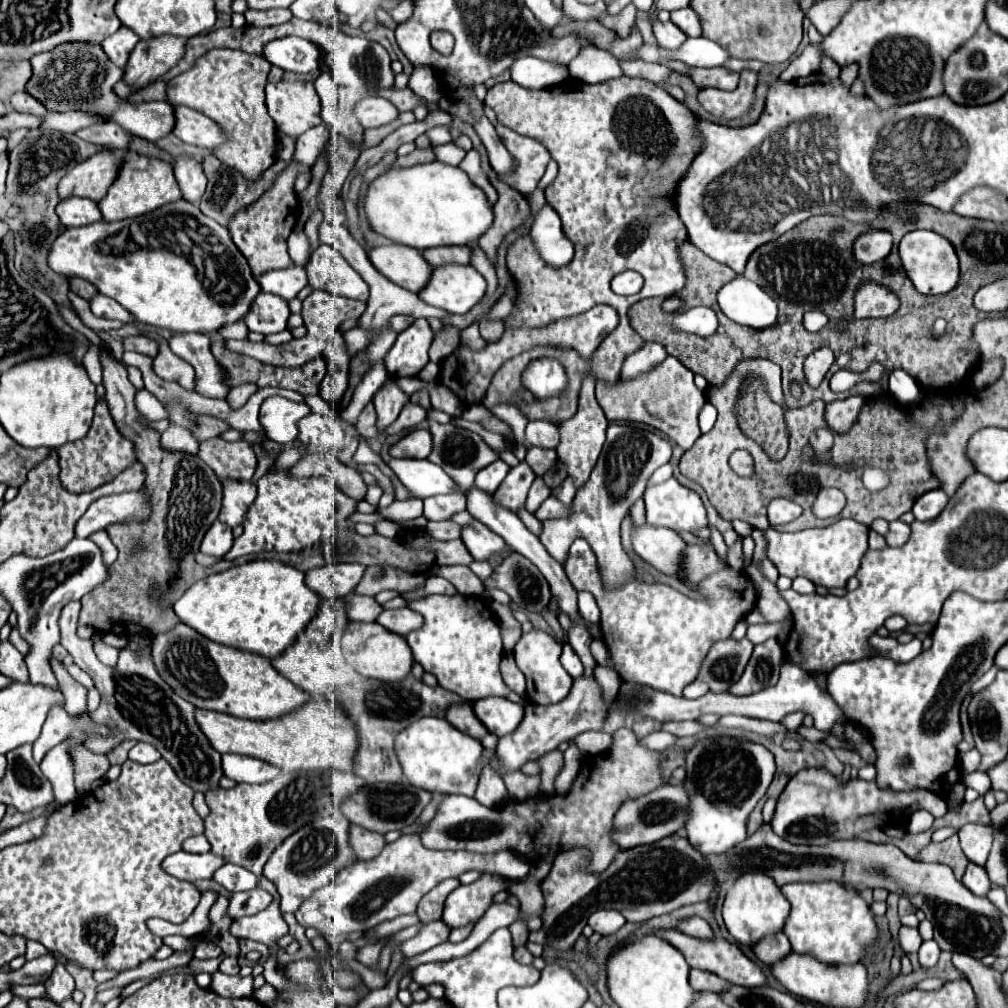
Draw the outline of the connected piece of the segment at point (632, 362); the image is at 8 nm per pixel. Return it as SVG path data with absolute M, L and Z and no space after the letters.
M645 343L643 349L635 351L633 355L629 355L629 359L625 359L623 363L623 371L621 371L621 379L637 379L639 375L647 375L649 371L653 371L653 367L661 365L667 359L665 347L659 343Z

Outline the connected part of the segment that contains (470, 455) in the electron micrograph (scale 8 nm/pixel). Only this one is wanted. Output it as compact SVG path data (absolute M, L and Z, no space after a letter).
M427 419L429 421L429 429L431 429L431 435L433 435L433 451L429 455L429 461L443 467L445 473L461 487L461 489L471 489L473 487L473 481L475 481L475 475L491 465L493 461L499 459L497 451L493 451L481 435L473 433L473 431L465 431L465 429L459 429L455 427L453 423L449 425L441 425L437 423L435 419Z

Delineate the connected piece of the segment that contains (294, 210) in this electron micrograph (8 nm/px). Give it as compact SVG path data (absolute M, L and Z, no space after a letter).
M289 163L289 167L285 167L285 171L277 175L273 187L269 187L269 191L265 191L265 195L257 199L257 203L251 203L245 211L237 211L237 215L233 215L233 221L229 221L233 243L247 257L249 267L257 277L271 269L293 267L293 261L287 253L287 237L299 219L299 195L295 191L295 179L301 173L309 173L310 179L312 178L311 167L307 167L305 163Z

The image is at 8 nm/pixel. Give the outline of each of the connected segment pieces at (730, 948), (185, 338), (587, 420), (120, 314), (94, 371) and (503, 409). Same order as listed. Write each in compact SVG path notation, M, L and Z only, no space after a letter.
M657 931L655 935L667 939L673 947L677 947L685 955L687 963L695 969L711 971L711 973L719 975L721 979L725 979L729 983L735 983L735 985L743 985L743 987L763 987L763 985L767 985L767 977L761 971L761 967L757 963L753 963L749 957L745 957L743 951L737 945L733 945L725 939L713 937L709 941L703 941L703 939L693 939L685 933L679 933L679 931Z
M177 333L169 339L169 347L175 355L189 361L197 373L197 393L205 397L225 399L229 387L223 383L223 373L215 357L211 355L211 341L207 335Z
M587 375L583 379L583 387L581 387L581 395L579 395L579 409L577 413L569 419L559 423L559 433L561 433L561 443L557 445L557 457L565 463L569 477L575 479L575 485L581 487L591 473L591 467L597 463L597 457L601 453L601 447L605 443L605 429L607 429L609 421L603 415L603 409L599 407L597 399L595 399L595 381Z
M97 295L91 299L91 311L103 319L119 319L123 323L127 323L131 319L131 313L127 309L123 309L117 301L113 301L105 295Z
M92 345L83 358L83 365L90 380L95 384L102 384L102 365L100 362L100 348Z
M499 403L499 405L491 407L491 413L513 427L513 433L515 433L515 437L517 437L517 443L525 445L527 449L531 447L531 445L527 443L527 439L525 439L525 427L527 427L529 419L527 419L517 407L513 407L513 405L509 405L509 403Z

